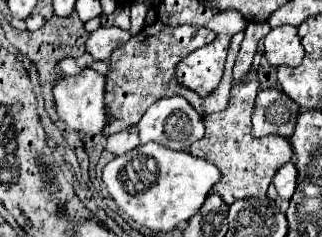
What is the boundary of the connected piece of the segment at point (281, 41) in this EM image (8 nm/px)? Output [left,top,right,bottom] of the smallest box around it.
[263,24,303,66]

